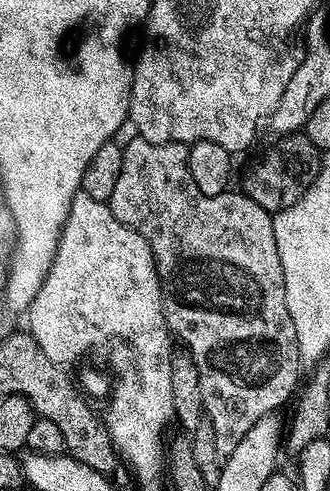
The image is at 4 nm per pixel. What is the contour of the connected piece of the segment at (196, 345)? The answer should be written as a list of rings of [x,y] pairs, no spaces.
[[[131,138],[130,143],[122,146],[120,180],[116,180],[116,188],[112,188],[108,205],[116,220],[144,236],[150,246],[162,285],[166,325],[171,335],[186,345],[183,346],[185,353],[195,362],[203,394],[203,411],[215,429],[216,452],[225,460],[232,448],[244,440],[244,432],[248,432],[256,420],[281,411],[281,406],[290,397],[293,399],[299,389],[300,359],[286,311],[274,220],[271,211],[260,208],[256,200],[241,192],[220,196],[201,194],[196,184],[192,184],[187,143]]]

